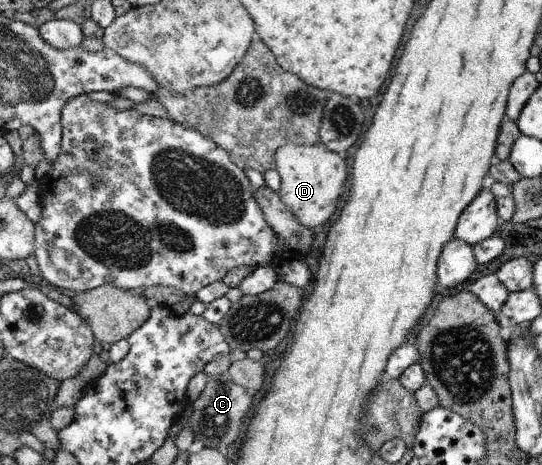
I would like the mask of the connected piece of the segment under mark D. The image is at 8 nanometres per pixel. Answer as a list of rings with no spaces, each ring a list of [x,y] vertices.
[[[321,141],[310,146],[285,144],[277,149],[274,160],[280,175],[278,194],[281,201],[304,228],[319,229],[337,211],[337,203],[347,181],[345,161],[338,153],[329,151]]]

